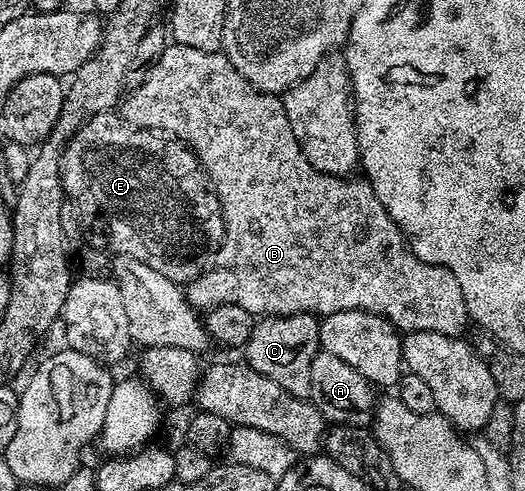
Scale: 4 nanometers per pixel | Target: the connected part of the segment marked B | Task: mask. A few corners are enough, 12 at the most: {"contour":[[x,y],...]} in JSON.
{"contour":[[168,43],[121,115],[182,140],[223,215],[195,310],[341,310],[464,335],[366,178],[278,95]]}

